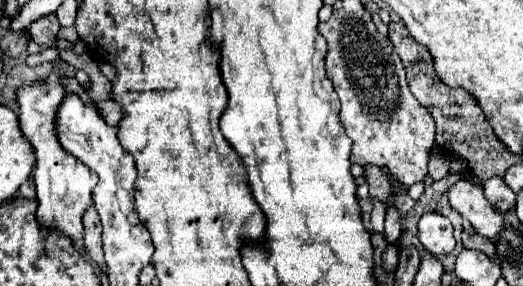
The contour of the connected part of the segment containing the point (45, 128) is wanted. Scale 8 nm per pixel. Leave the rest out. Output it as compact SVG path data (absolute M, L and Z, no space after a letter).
M52 71L42 83L22 85L16 91L18 101L18 119L20 129L36 149L36 171L34 171L34 183L36 183L36 195L38 195L38 219L40 223L48 225L50 229L62 231L72 241L78 241L84 237L84 225L82 225L82 213L88 205L92 205L92 189L98 183L96 173L92 173L80 159L70 157L70 153L64 153L64 147L60 145L56 137L56 107L64 97L68 95L62 75L58 71Z

